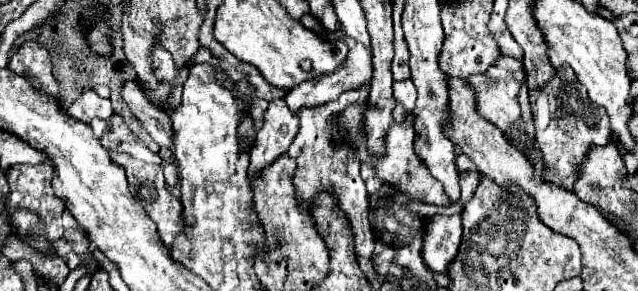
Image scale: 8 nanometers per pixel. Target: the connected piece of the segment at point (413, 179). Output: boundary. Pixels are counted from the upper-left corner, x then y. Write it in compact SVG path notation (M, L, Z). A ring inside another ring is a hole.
M408 115L404 123L390 125L388 135L386 135L386 153L380 159L374 159L376 175L382 181L398 187L400 191L404 191L406 195L410 195L416 201L430 203L430 205L450 205L448 195L444 193L442 185L436 179L432 179L432 175L428 173L422 159L414 153L414 125L412 125L412 121L414 121L414 115Z

